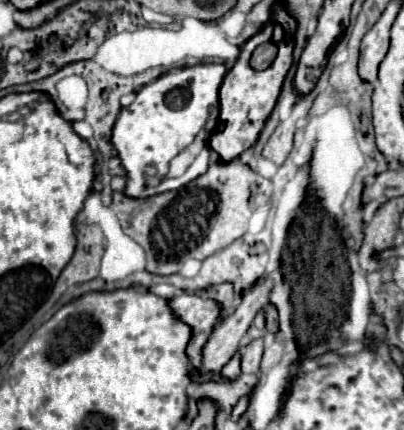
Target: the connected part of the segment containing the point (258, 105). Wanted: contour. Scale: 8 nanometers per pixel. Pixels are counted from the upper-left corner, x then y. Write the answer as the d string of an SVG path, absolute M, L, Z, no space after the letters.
M269 20L253 38L249 38L243 44L237 62L227 72L227 76L225 76L225 80L221 84L221 116L219 116L221 122L219 122L219 130L215 130L215 134L211 138L211 148L225 162L241 156L249 146L253 146L257 142L259 132L261 132L267 116L271 114L271 110L273 110L273 106L277 102L277 96L281 92L285 74L291 68L291 62L293 62L293 46L295 46L293 38L283 40L283 42L277 44L279 52L277 52L277 58L273 60L273 64L269 68L265 68L265 70L253 70L251 68L249 60L251 60L253 50L259 44L269 42L271 38L273 38L273 20Z

